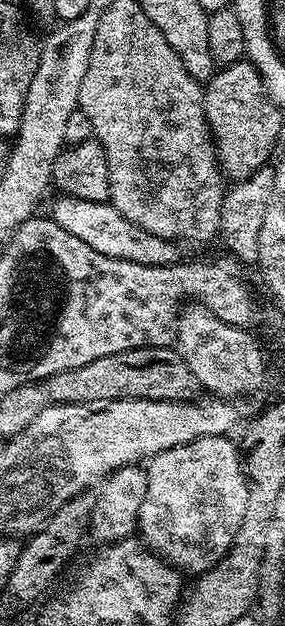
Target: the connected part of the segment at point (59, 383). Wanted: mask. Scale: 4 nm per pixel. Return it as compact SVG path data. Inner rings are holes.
M171 346L133 348L108 358L98 358L88 366L74 367L51 377L48 390L55 403L63 404L114 400L176 401L193 399L199 393L200 385L183 356Z

